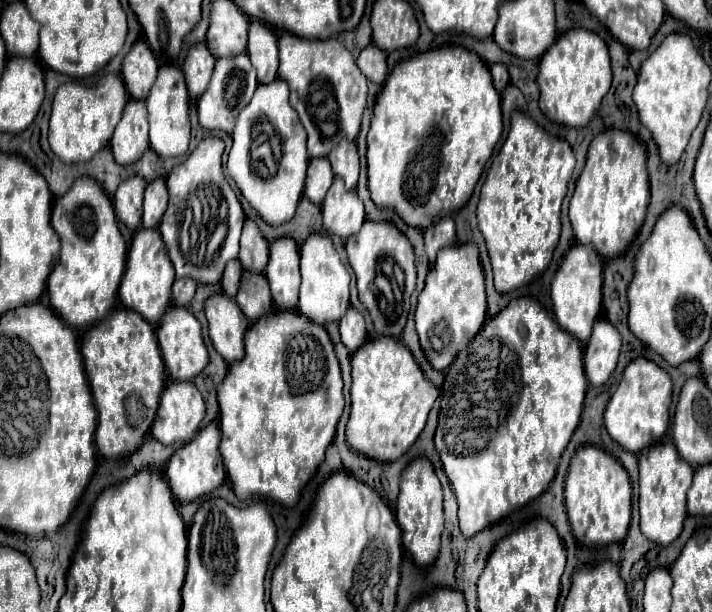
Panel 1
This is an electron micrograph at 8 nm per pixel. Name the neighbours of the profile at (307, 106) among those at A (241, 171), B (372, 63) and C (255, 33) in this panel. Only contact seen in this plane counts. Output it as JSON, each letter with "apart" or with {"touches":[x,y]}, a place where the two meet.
{"A":{"touches":[297,114]},"B":{"touches":[362,72]},"C":{"touches":[278,55]}}

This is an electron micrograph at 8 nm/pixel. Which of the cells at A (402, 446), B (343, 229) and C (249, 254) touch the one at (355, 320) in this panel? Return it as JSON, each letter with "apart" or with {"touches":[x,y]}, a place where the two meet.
{"A":{"touches":[360,346]},"B":"apart","C":"apart"}

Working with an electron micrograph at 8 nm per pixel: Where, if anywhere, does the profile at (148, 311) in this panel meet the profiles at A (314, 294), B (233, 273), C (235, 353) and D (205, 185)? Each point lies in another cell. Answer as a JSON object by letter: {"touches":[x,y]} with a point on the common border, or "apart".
{"A":"apart","B":"apart","C":"apart","D":{"touches":[167,252]}}

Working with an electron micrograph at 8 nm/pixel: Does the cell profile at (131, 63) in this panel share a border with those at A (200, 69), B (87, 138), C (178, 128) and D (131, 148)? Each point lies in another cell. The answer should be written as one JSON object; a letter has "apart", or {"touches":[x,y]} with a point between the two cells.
{"A":"apart","B":{"touches":[124,86]},"C":{"touches":[154,81]},"D":{"touches":[136,100]}}

